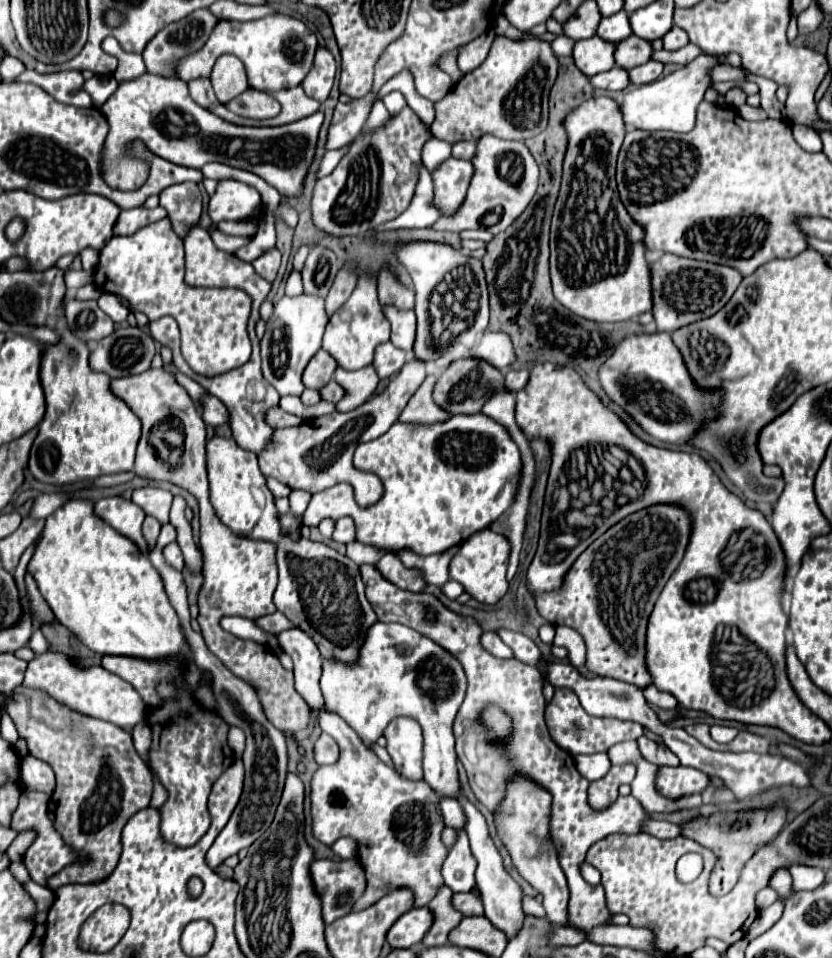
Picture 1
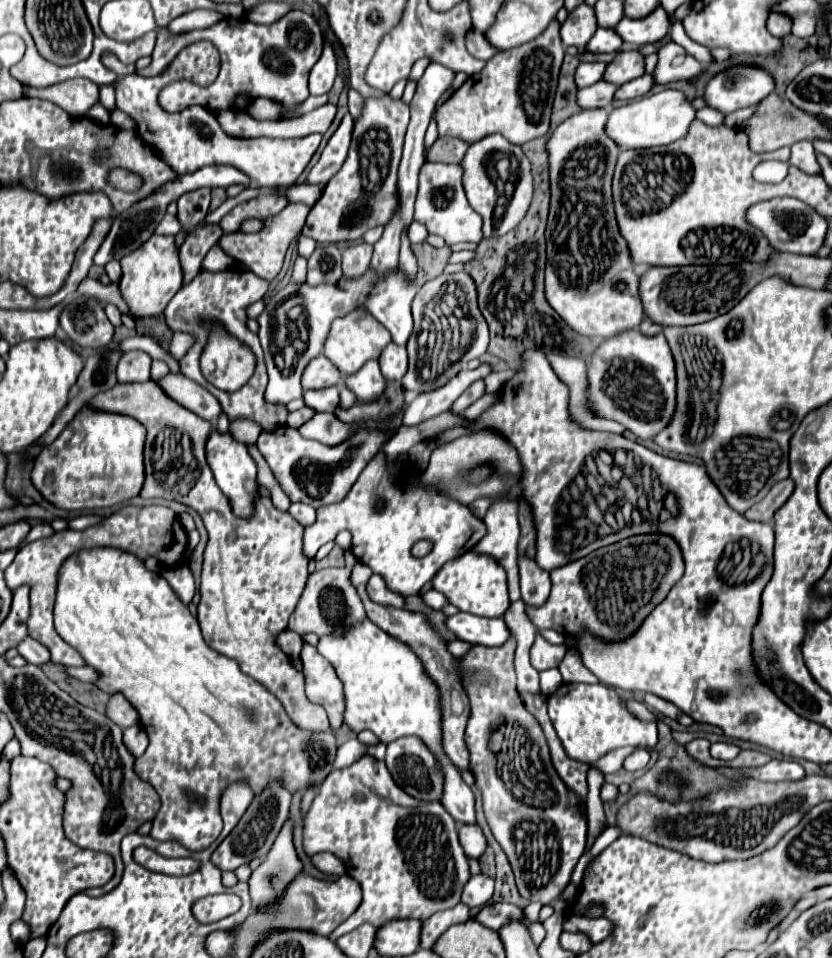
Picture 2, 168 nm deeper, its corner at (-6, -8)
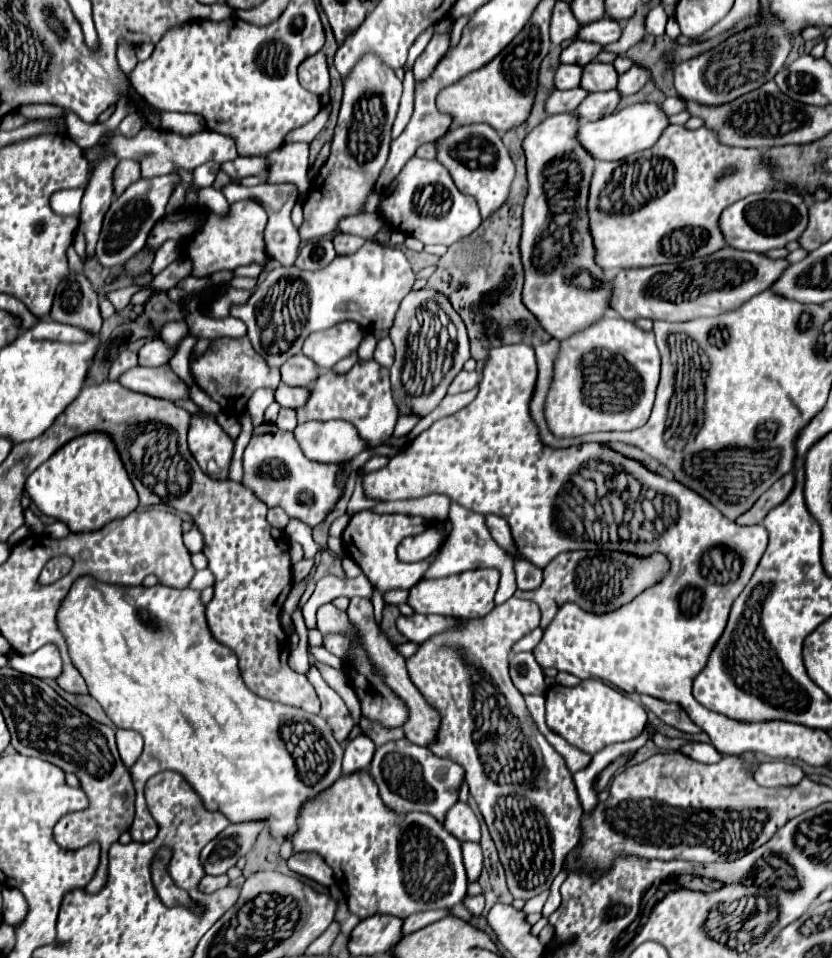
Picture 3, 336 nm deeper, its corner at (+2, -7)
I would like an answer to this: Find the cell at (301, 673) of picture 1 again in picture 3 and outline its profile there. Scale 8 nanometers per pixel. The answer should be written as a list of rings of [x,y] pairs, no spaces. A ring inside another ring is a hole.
[[[310,668],[310,672],[306,676],[312,682],[312,686],[316,688],[316,694],[322,702],[322,712],[320,714],[326,718],[328,726],[332,728],[334,738],[338,742],[346,742],[352,728],[354,728],[354,718],[350,718],[350,712],[348,712],[344,700],[322,680],[322,676],[316,668]]]

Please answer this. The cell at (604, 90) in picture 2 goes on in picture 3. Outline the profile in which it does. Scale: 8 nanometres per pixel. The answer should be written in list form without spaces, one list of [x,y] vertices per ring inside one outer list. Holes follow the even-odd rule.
[[[574,88],[568,92],[552,92],[552,96],[548,96],[548,100],[544,102],[544,110],[548,116],[552,114],[560,114],[560,112],[572,112],[576,110],[576,106],[588,96],[588,92],[584,92],[582,88]]]

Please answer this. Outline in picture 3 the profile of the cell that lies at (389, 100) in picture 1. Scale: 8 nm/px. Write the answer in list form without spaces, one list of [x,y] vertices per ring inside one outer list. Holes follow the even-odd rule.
[[[434,26],[426,28],[426,30],[424,30],[416,40],[414,40],[414,44],[412,44],[412,48],[410,48],[410,54],[408,54],[408,62],[406,62],[406,66],[412,66],[414,60],[424,52],[424,48],[426,48],[426,44],[430,42],[432,34],[434,34]]]

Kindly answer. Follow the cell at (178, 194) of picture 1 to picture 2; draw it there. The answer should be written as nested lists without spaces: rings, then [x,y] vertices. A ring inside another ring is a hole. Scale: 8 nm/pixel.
[[[194,189],[178,197],[178,221],[186,233],[184,243],[180,245],[180,263],[184,267],[184,281],[190,281],[200,269],[206,253],[218,243],[224,235],[218,223],[206,225],[204,219],[210,207],[210,189]]]

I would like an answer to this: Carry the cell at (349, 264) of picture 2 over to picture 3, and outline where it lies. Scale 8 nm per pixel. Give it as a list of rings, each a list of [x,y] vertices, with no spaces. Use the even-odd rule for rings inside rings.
[[[338,232],[334,236],[334,248],[336,248],[336,254],[344,256],[344,254],[352,254],[356,252],[362,244],[364,244],[364,238],[360,236],[354,236],[354,234],[344,234],[344,232]]]

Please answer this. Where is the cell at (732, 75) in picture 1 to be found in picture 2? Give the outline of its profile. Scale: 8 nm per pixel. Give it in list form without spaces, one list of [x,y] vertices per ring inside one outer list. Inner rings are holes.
[[[674,41],[666,43],[658,51],[658,65],[654,71],[656,83],[670,83],[678,79],[694,79],[704,71],[704,67],[686,53],[684,47]]]

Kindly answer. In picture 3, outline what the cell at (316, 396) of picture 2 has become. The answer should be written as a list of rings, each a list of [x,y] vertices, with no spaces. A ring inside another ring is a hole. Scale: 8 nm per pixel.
[[[280,384],[280,388],[276,390],[276,402],[282,408],[298,408],[300,404],[304,404],[304,396],[308,396],[306,388],[292,388],[292,386]]]

